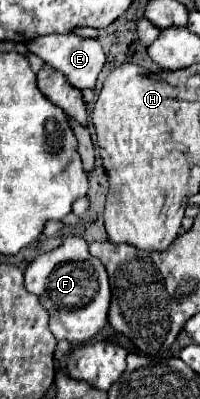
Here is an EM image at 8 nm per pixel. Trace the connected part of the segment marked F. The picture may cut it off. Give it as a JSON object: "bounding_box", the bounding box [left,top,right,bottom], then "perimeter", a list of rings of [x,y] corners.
{"bounding_box":[25,237,111,343],"perimeter":[[[67,237],[57,249],[37,255],[25,271],[25,289],[39,297],[51,321],[49,329],[57,341],[85,343],[101,333],[107,321],[111,289],[103,263],[89,253],[89,245],[81,237]]]}

